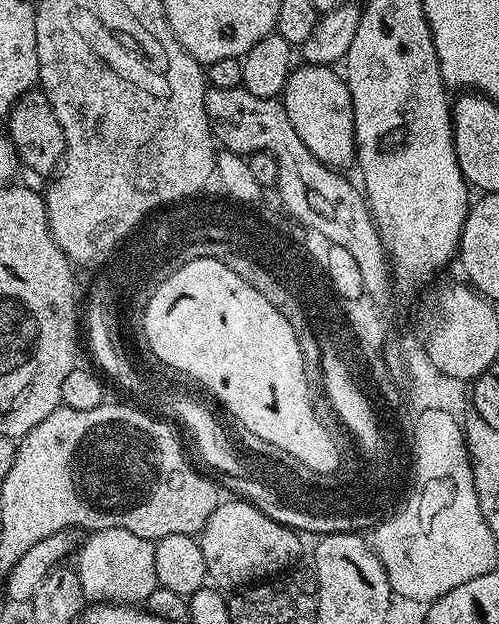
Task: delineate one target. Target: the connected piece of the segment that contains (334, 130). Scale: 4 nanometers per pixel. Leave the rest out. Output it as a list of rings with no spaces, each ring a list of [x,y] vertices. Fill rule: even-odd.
[[[307,63],[293,68],[288,76],[288,82],[282,94],[282,104],[286,115],[290,115],[290,123],[294,126],[294,131],[298,131],[298,139],[310,147],[310,155],[314,159],[321,161],[323,165],[337,171],[343,170],[343,165],[352,165],[356,155],[356,136],[354,135],[354,107],[352,106],[352,96],[348,90],[347,80],[340,77],[337,71],[330,65],[309,65]]]

